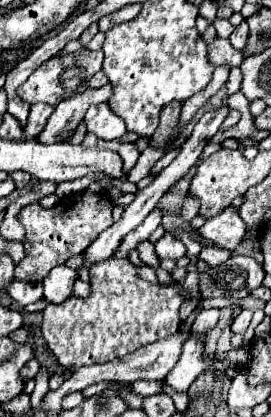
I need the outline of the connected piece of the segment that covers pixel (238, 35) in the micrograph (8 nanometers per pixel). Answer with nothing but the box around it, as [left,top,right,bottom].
[229,21,247,51]

